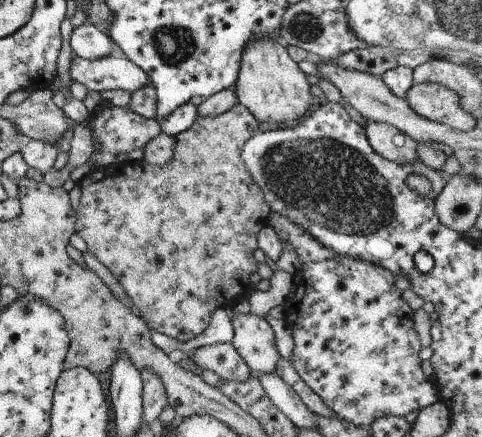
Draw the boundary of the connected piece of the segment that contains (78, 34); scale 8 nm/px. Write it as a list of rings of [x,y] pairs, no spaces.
[[[86,22],[73,28],[70,44],[73,53],[80,58],[98,60],[110,56],[113,40],[96,26]]]

